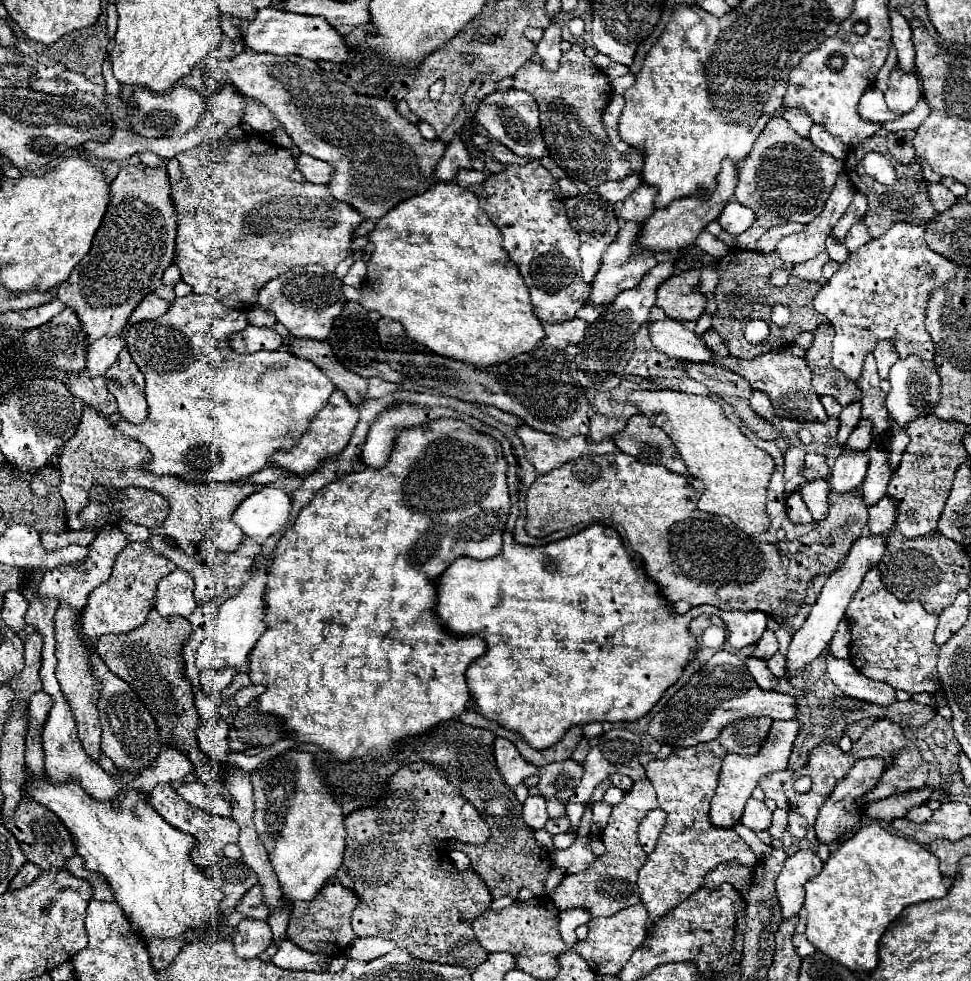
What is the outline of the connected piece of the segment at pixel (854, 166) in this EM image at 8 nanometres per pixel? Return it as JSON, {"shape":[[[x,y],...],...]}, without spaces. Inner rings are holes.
{"shape":[[[873,136],[867,138],[865,142],[853,146],[853,150],[847,154],[845,158],[845,172],[849,172],[847,176],[851,178],[853,186],[867,196],[869,200],[869,210],[865,214],[865,224],[871,232],[873,238],[879,238],[885,234],[885,230],[889,230],[891,224],[895,222],[909,222],[909,224],[925,224],[929,218],[933,218],[937,212],[933,210],[933,206],[929,206],[929,198],[925,194],[925,182],[923,182],[923,174],[919,170],[917,164],[913,166],[905,166],[905,164],[899,164],[895,162],[895,170],[897,170],[897,182],[895,184],[879,184],[875,180],[871,180],[871,176],[865,174],[861,162],[859,162],[859,156],[855,154],[857,148],[873,148]]]}

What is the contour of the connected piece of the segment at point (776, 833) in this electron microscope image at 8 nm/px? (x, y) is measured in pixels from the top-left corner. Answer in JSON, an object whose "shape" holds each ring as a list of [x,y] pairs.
{"shape":[[[781,808],[773,810],[773,822],[771,822],[771,828],[767,830],[771,834],[771,840],[779,840],[785,826],[787,826],[787,810],[781,810]]]}

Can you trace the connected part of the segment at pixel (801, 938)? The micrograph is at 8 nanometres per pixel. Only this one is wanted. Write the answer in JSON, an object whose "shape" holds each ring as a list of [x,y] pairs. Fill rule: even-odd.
{"shape":[[[803,916],[799,918],[799,924],[797,924],[797,928],[795,928],[793,944],[795,944],[797,954],[799,954],[801,958],[805,958],[805,956],[809,956],[809,954],[815,952],[815,946],[813,946],[813,944],[807,940],[807,936],[805,936],[805,918],[803,918]]]}

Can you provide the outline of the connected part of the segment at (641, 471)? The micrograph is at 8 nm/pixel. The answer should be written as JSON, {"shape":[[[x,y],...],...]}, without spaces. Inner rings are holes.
{"shape":[[[605,454],[597,458],[579,458],[567,462],[561,468],[555,468],[549,474],[537,476],[527,494],[527,524],[525,530],[529,536],[543,538],[551,532],[565,530],[575,524],[607,524],[617,526],[625,532],[633,552],[641,556],[645,572],[655,580],[669,602],[685,600],[691,606],[711,604],[719,610],[761,610],[769,616],[791,618],[799,606],[805,602],[805,590],[811,578],[819,574],[831,574],[839,568],[839,562],[847,556],[853,542],[861,536],[861,528],[869,518],[869,504],[865,506],[861,488],[849,494],[831,494],[829,496],[829,516],[819,522],[819,526],[793,542],[765,544],[757,542],[743,530],[737,530],[729,518],[701,512],[697,500],[703,494],[705,484],[693,476],[671,474],[665,466],[645,466],[633,456],[625,454]]]}

